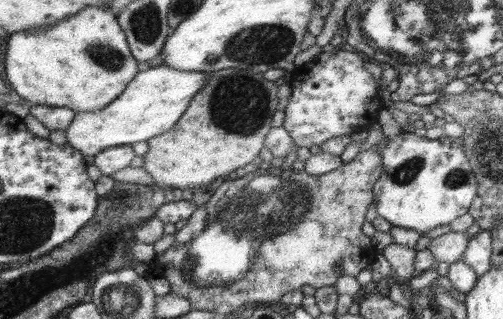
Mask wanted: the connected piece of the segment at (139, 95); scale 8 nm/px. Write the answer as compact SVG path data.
M160 65L140 69L138 76L127 89L116 97L107 108L95 113L77 113L75 120L65 129L67 144L78 149L84 156L95 157L112 147L132 146L171 131L186 112L192 97L203 89L210 74L180 72Z

